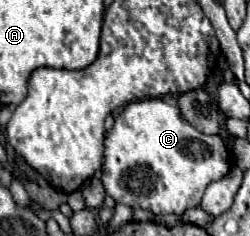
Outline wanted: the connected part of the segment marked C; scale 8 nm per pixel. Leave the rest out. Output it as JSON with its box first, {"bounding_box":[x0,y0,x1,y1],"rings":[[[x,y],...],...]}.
{"bounding_box":[103,98,231,216],"rings":[[[163,98],[137,100],[125,106],[117,116],[113,130],[105,138],[105,164],[103,164],[103,184],[107,194],[131,208],[145,208],[153,214],[177,214],[181,216],[187,208],[197,208],[205,188],[221,180],[231,170],[231,154],[219,136],[209,136],[193,128],[179,112],[177,104]]]}

